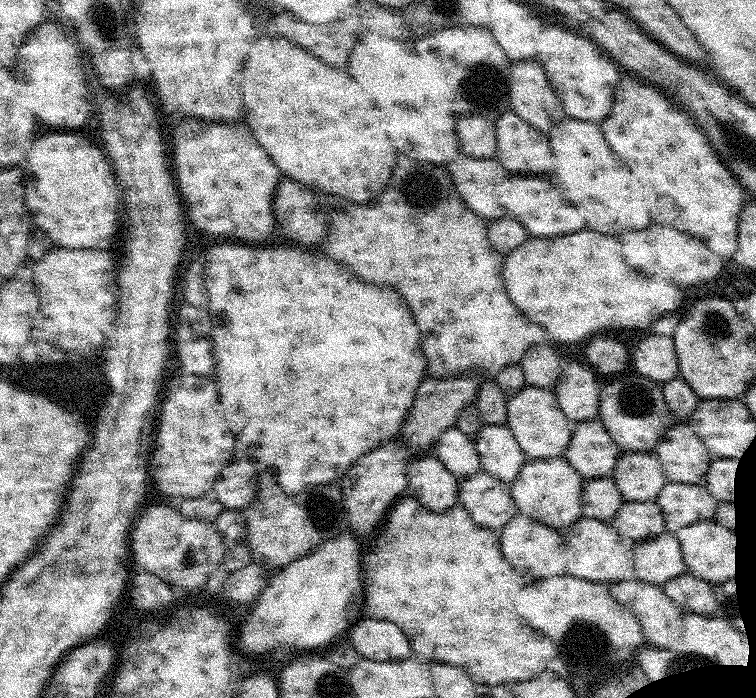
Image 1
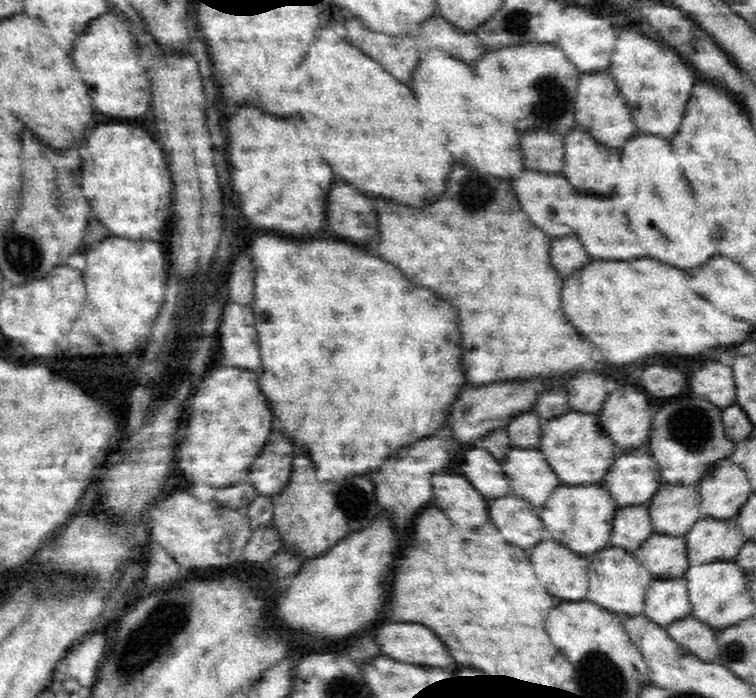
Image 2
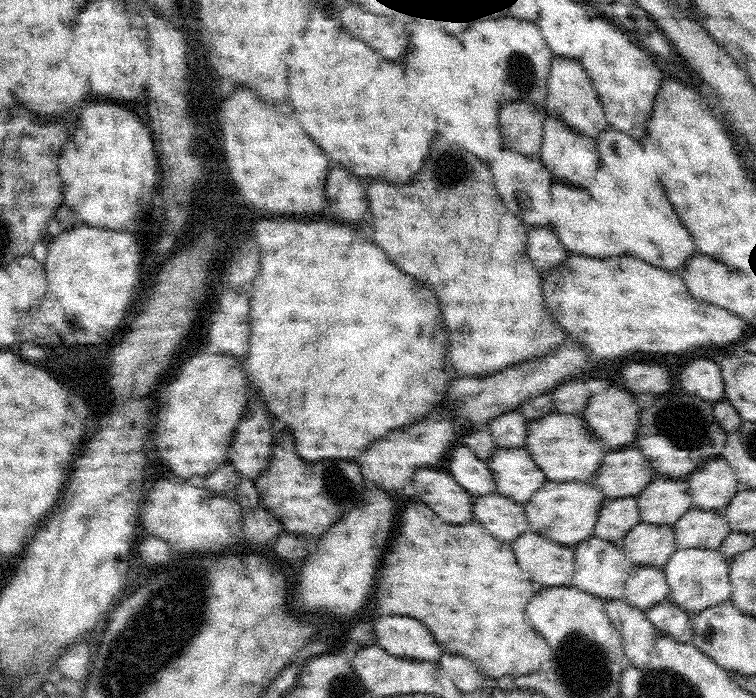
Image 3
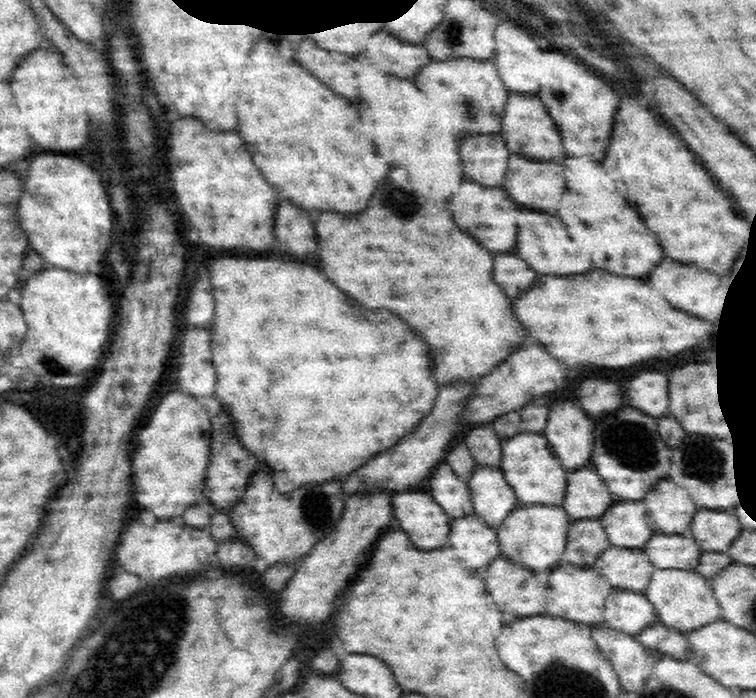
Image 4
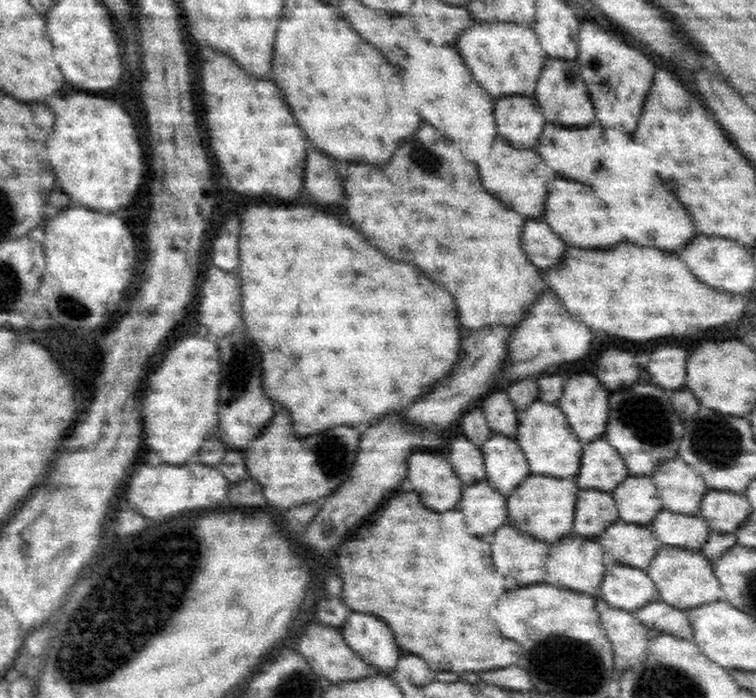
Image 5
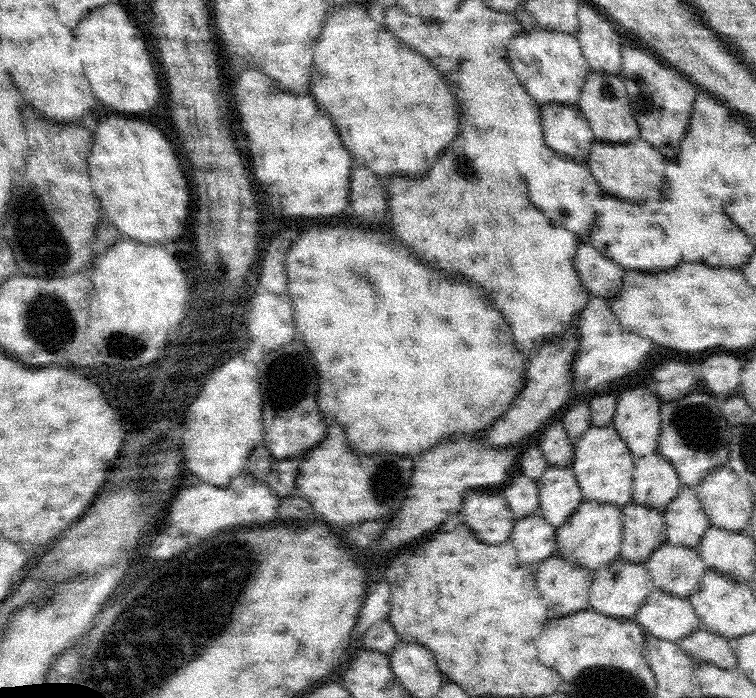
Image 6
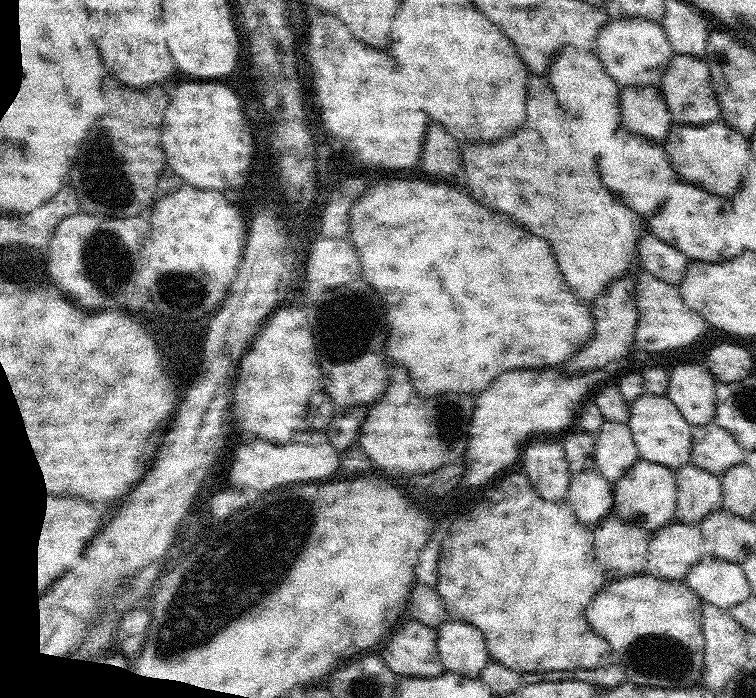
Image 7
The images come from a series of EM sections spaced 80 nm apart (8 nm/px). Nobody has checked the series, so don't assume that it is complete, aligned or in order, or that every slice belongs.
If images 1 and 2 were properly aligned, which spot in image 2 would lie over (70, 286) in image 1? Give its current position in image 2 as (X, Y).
(117, 276)

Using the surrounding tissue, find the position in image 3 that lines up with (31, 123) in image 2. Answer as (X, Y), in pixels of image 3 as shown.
(21, 101)

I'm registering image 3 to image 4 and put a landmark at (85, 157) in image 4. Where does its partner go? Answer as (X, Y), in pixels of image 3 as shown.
(141, 109)

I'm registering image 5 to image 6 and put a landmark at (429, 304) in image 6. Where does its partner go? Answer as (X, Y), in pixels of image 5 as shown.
(384, 275)

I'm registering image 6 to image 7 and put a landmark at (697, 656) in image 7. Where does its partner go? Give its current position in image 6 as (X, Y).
(645, 691)

